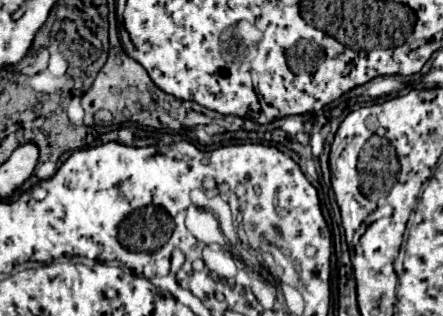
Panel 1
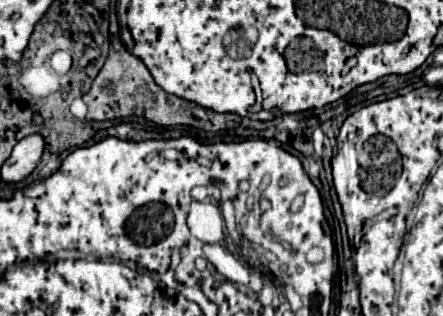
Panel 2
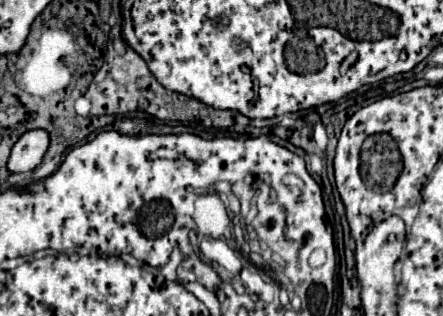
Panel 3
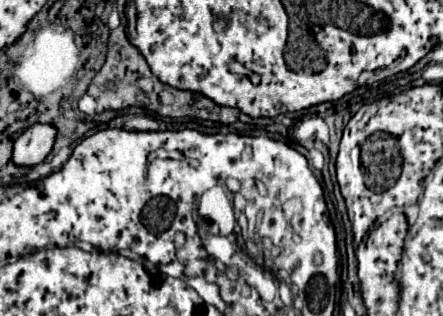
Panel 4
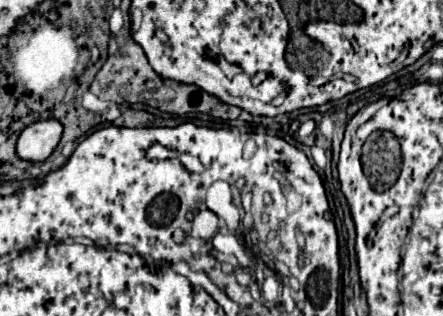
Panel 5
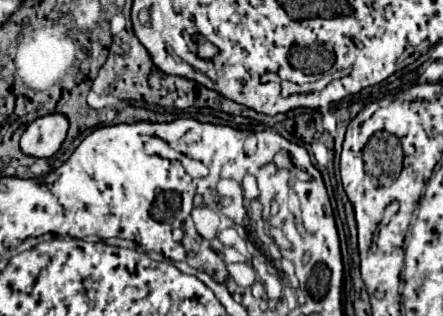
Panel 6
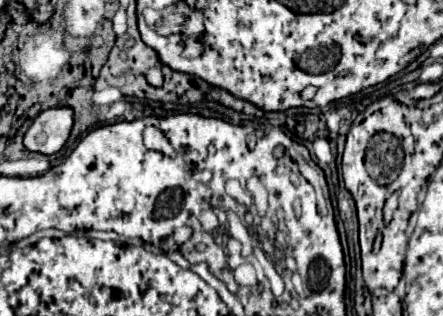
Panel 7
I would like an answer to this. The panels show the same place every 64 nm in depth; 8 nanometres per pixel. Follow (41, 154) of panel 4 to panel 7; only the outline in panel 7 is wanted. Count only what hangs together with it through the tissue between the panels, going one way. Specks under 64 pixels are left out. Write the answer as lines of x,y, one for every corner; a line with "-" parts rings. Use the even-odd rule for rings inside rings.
58,106
44,110
28,128
24,146
40,154
56,154
68,140
74,124
74,110
70,106

